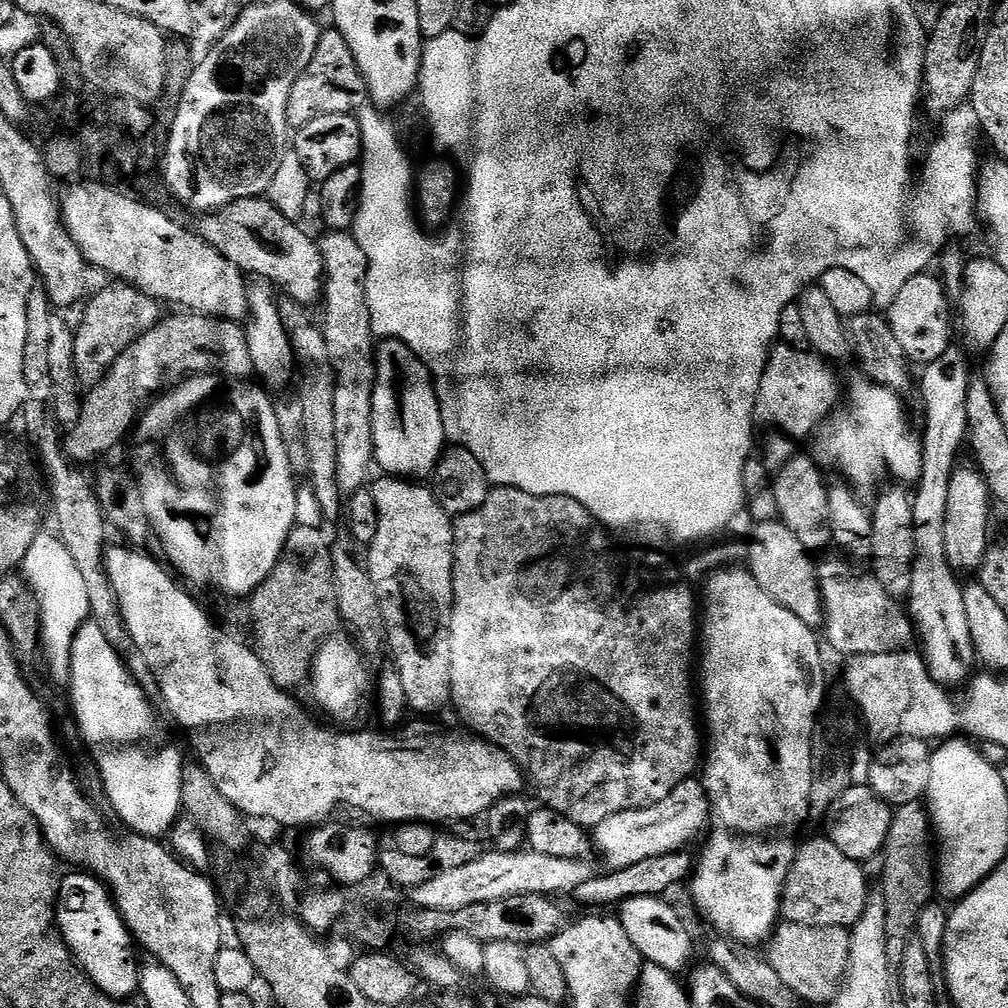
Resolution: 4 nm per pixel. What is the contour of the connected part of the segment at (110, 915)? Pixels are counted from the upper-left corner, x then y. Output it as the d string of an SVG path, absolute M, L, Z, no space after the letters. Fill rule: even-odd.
M91 874L65 875L60 882L60 899L56 901L56 923L64 943L77 964L108 996L127 1001L140 990L141 965L136 964L137 945L124 925L119 909L103 883Z

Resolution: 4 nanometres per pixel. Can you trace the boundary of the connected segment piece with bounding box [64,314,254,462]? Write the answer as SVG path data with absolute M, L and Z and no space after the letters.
M180 314L161 319L149 332L142 334L115 362L111 370L91 389L92 392L83 397L80 410L80 421L71 425L69 434L64 440L64 448L73 461L92 460L111 448L116 448L124 439L129 439L135 429L142 409L153 398L161 395L173 382L179 382L189 376L201 374L219 374L229 378L248 378L253 375L248 333L235 320L217 320L215 316L197 316L195 314Z

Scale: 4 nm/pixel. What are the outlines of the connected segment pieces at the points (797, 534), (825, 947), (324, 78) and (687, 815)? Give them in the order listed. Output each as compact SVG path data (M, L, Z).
M772 434L764 448L762 459L772 477L772 489L778 501L780 523L786 526L786 530L790 530L790 534L794 534L794 538L798 538L798 542L802 542L809 554L817 554L816 552L832 544L829 485L824 484L825 473L820 465L811 455L803 451L800 453L796 448L799 448L797 441L780 434Z
M784 922L767 941L766 959L805 1005L828 1006L843 987L848 973L849 933L846 928L815 928Z
M335 27L321 31L318 46L314 50L314 58L302 70L302 74L292 84L290 98L286 102L286 118L289 129L295 130L306 126L306 122L314 122L314 118L322 118L322 114L359 113L369 103L368 87L364 81L362 70L358 70L358 62L354 62L354 54L350 46L346 46L346 38Z
M693 778L679 784L665 800L654 806L626 810L606 818L606 822L594 829L594 848L604 855L609 869L629 868L634 866L634 862L646 862L646 858L658 858L662 854L687 849L688 843L709 824L708 796L704 793L703 783Z

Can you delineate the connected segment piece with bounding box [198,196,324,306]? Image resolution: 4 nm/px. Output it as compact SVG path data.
M251 196L235 200L234 203L226 205L225 208L217 208L215 212L210 212L199 217L200 228L198 234L218 254L225 256L234 266L238 266L245 274L253 272L256 278L267 282L277 289L284 288L283 295L289 300L297 300L299 304L305 306L319 305L324 294L324 263L320 253L320 245L315 239L311 240L303 232L301 225L295 220L286 218L278 211L268 198Z

